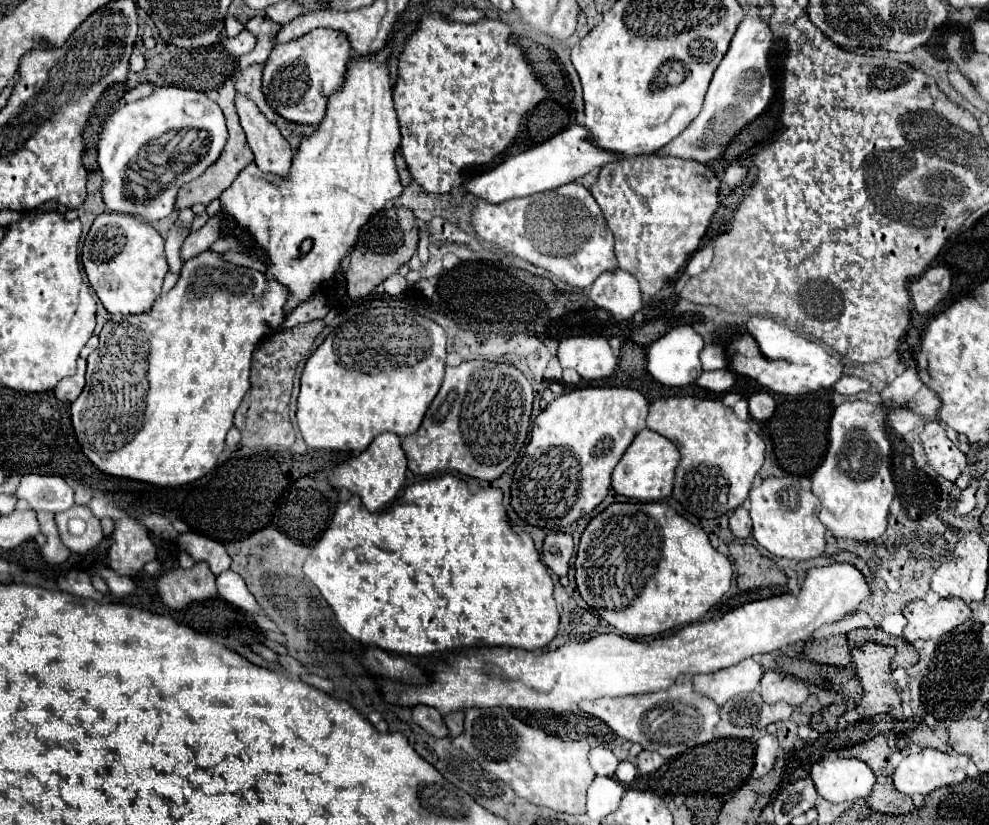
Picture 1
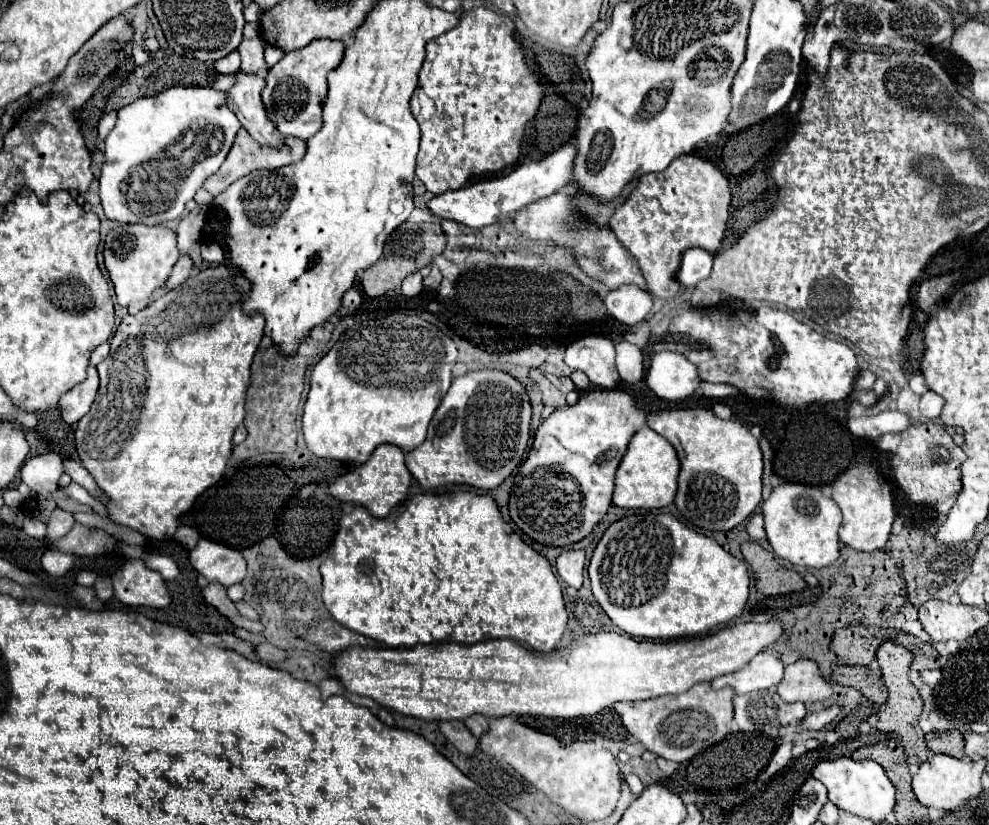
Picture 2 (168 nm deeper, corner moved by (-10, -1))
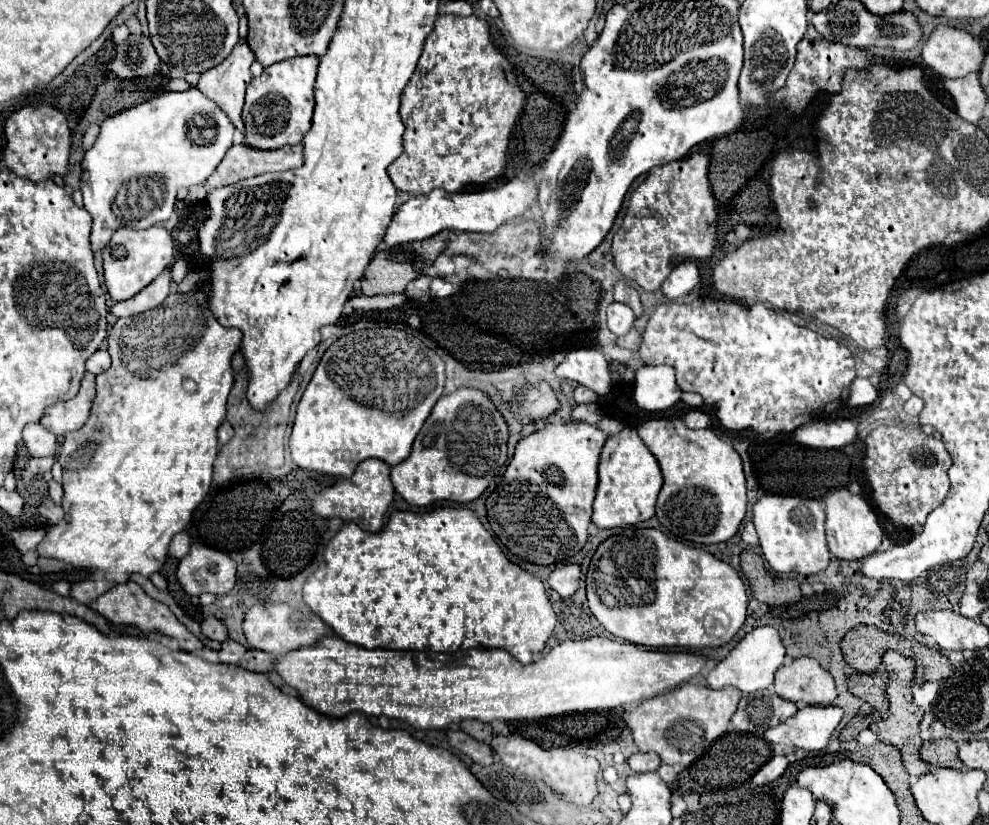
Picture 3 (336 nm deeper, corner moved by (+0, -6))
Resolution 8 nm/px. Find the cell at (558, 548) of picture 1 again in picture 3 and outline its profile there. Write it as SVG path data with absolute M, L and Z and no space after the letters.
M562 564L562 566L558 566L550 574L548 584L562 598L570 598L578 590L578 586L580 586L580 566L578 564Z

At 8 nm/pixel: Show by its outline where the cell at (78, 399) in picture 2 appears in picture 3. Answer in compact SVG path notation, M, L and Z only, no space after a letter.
M86 372L86 376L82 378L80 392L72 400L48 406L44 416L40 418L40 424L56 436L64 436L66 432L82 428L82 424L86 424L86 420L90 418L94 396L96 396L94 376Z

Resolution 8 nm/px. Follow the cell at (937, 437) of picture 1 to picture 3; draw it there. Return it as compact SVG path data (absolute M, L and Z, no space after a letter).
M880 426L872 430L866 440L866 452L864 452L864 474L868 478L868 484L872 488L872 500L876 508L888 516L894 524L912 528L914 524L924 524L926 516L942 504L942 500L948 494L948 468L952 464L950 454L946 452L942 440L936 440L932 436L926 436L920 432L920 428L900 428L900 426Z

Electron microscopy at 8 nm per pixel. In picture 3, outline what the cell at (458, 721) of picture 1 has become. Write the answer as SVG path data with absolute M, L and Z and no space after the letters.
M464 720L460 726L466 734L470 734L472 738L482 740L482 742L490 742L490 738L494 734L490 724L484 724L484 722L478 722L478 720Z

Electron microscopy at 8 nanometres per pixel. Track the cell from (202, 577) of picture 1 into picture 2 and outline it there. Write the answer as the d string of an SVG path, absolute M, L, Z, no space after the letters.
M210 583L202 589L202 597L214 605L222 615L226 615L236 627L244 627L248 631L254 631L254 633L262 633L262 625L258 621L248 621L244 619L238 611L236 611L236 605L228 599L226 595L226 589L220 587L220 583Z

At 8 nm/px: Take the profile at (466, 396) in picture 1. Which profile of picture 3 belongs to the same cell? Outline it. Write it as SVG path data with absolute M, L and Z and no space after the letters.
M458 388L442 396L414 440L410 456L392 468L394 490L410 506L430 506L440 500L468 504L476 500L498 470L506 466L508 426L488 396L474 388Z

